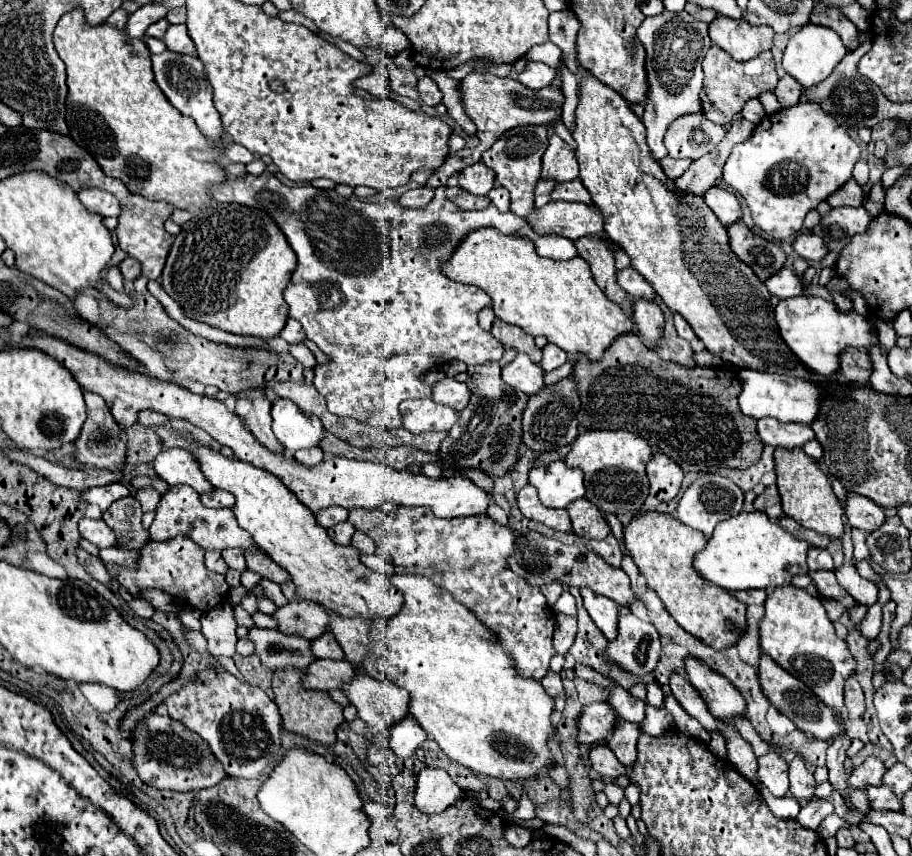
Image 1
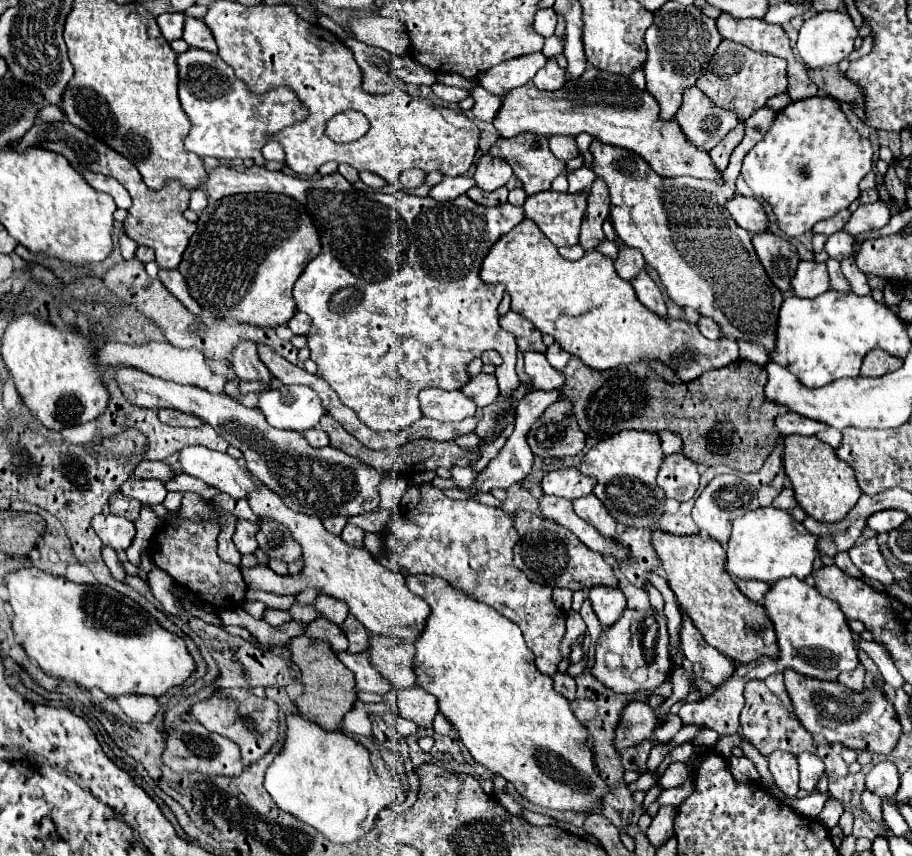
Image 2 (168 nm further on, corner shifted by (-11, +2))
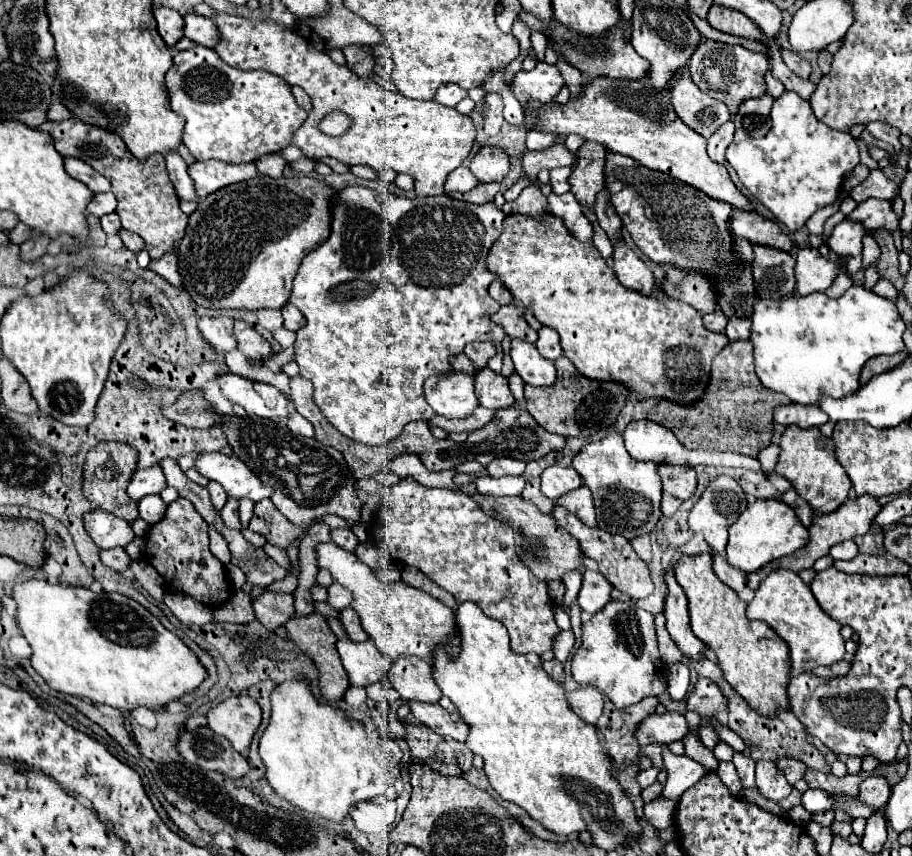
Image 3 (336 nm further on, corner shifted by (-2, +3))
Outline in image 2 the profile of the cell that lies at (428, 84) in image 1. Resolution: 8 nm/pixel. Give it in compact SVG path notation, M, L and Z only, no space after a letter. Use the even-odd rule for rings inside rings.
M434 83L434 85L432 85L432 91L434 91L440 99L444 99L444 101L448 101L448 103L460 103L462 99L468 97L468 91L458 89L458 87L448 87L448 85L442 85L442 83Z

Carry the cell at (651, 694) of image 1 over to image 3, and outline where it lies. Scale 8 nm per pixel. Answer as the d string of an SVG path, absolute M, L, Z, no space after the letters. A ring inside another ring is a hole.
M667 746L663 747L663 764L665 764L665 770L667 770L667 778L681 778L681 780L675 780L675 782L665 782L663 786L663 792L661 792L661 798L665 800L673 800L673 802L679 802L681 794L691 788L693 784L697 784L703 774L701 774L701 768L687 756L675 756Z

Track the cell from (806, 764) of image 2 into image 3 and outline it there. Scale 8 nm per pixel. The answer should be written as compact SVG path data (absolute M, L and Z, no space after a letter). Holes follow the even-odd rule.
M781 758L781 760L777 760L775 764L777 764L777 768L785 774L787 782L789 782L791 786L793 786L797 780L801 780L801 778L805 776L805 772L807 772L805 762L801 762L801 760L797 760L797 758Z

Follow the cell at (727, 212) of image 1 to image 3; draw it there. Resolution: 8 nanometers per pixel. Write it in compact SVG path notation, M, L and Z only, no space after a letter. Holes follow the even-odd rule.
M733 210L733 216L729 218L729 228L733 234L737 234L749 242L781 248L787 252L793 250L793 242L783 234L783 230L775 222L763 218L755 210L751 210L751 212Z

